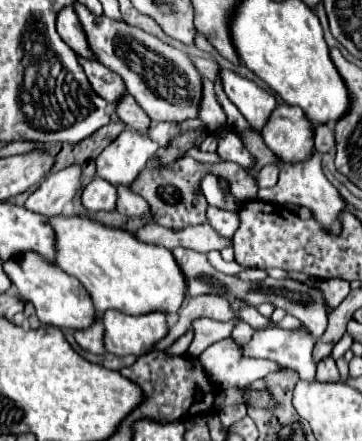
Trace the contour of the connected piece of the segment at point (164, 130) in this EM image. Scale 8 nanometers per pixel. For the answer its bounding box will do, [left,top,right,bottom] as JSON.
[147,122,173,148]

